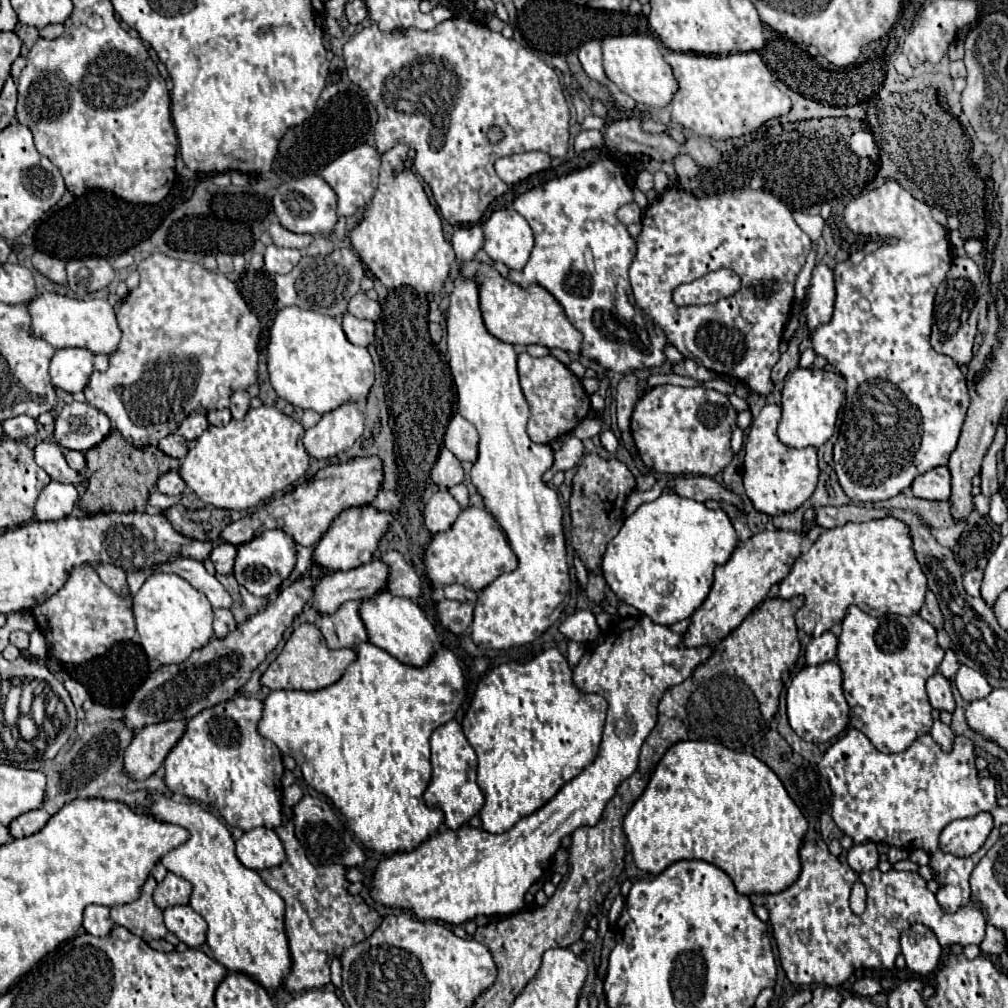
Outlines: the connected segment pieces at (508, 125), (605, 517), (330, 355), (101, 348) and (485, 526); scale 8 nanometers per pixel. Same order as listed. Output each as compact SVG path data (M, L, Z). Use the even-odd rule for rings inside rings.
M465 13L461 17L455 17L455 19L439 23L431 31L415 31L415 29L411 29L411 31L381 33L375 25L367 25L365 29L361 29L359 33L355 33L345 43L345 47L343 47L343 59L345 59L345 65L347 65L349 79L353 83L357 83L367 93L367 97L371 99L371 103L375 103L375 109L379 113L379 121L375 125L377 151L385 153L387 149L395 147L397 143L407 143L409 147L413 147L417 151L415 169L423 177L423 181L431 187L433 199L435 199L435 203L437 203L437 207L441 211L441 217L445 221L449 221L451 225L477 223L485 215L487 207L497 197L501 197L507 191L507 185L497 177L495 167L493 167L499 157L515 155L515 153L523 153L523 151L543 151L543 153L549 153L551 157L563 157L567 153L567 149L569 149L569 107L567 107L567 101L563 97L563 87L561 87L559 77L555 75L555 71L547 63L543 63L537 54L524 44L517 42L513 38L507 39L501 33L489 31L487 27L475 25L469 19L469 15L465 15ZM489 127L499 127L499 131L503 131L503 139L497 141L497 143L491 143L489 137L487 137Z
M591 451L583 457L577 475L573 477L573 495L571 495L571 545L579 553L585 567L591 571L599 565L607 543L619 533L623 525L623 503L625 497L633 491L635 477L617 459L603 459L599 453Z
M301 307L279 309L267 343L267 371L271 387L293 407L327 413L345 401L363 401L373 385L373 361L365 347L347 341L341 323Z
M45 291L27 303L31 315L31 335L47 341L55 349L83 347L91 353L111 355L121 339L121 331L115 321L115 309L105 299L71 299L53 291Z
M485 507L463 509L449 531L433 535L433 541L425 553L427 575L437 589L449 583L463 583L465 587L479 591L491 585L501 573L515 571L517 565L519 561L507 543L505 531Z

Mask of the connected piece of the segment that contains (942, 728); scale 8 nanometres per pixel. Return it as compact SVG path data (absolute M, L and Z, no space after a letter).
M937 719L937 721L933 723L931 737L933 737L945 751L949 751L949 749L951 749L951 739L953 739L955 735L953 735L953 731L949 729L949 725L945 725L941 719Z

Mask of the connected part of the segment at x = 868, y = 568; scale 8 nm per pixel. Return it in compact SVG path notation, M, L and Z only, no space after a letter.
M885 517L885 519L867 521L867 523L845 523L843 527L827 529L811 545L811 549L799 557L791 573L779 583L777 597L791 599L791 597L803 595L805 605L797 613L797 627L811 637L819 637L843 619L849 605L857 605L865 613L871 613L877 617L889 615L889 613L915 615L925 601L925 591L927 591L927 579L913 557L907 525L895 517Z

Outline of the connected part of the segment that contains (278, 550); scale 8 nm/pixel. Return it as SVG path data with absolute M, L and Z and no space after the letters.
M271 529L237 547L233 575L239 581L239 585L243 585L253 595L267 597L273 591L277 591L277 587L291 575L293 567L295 567L295 541L285 531Z

